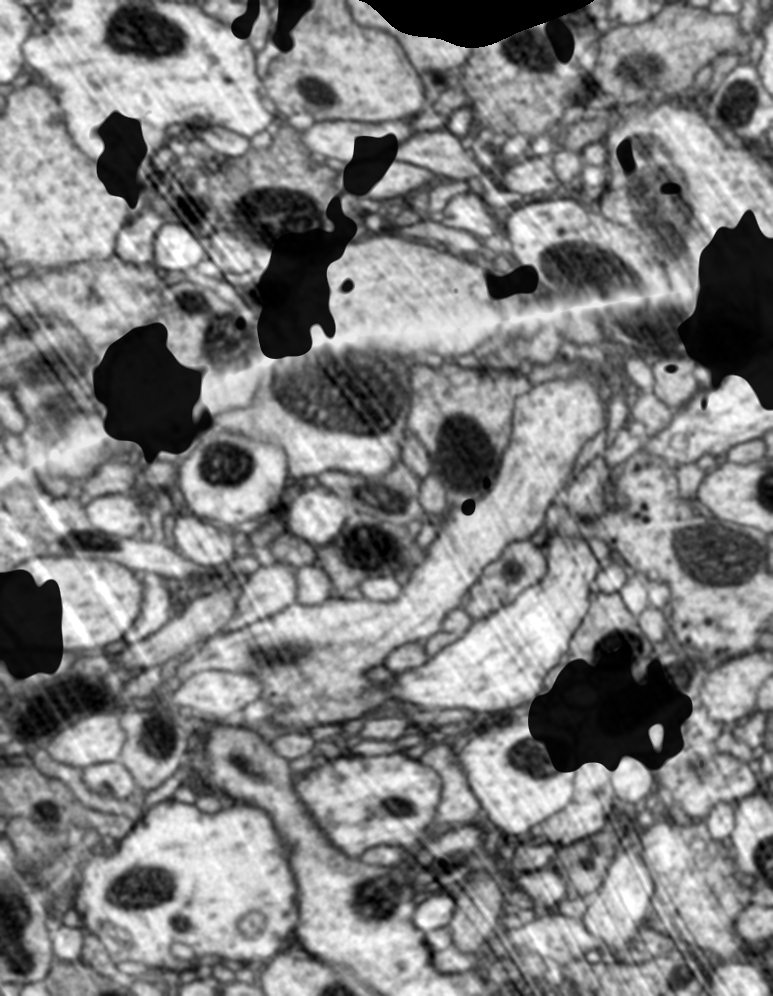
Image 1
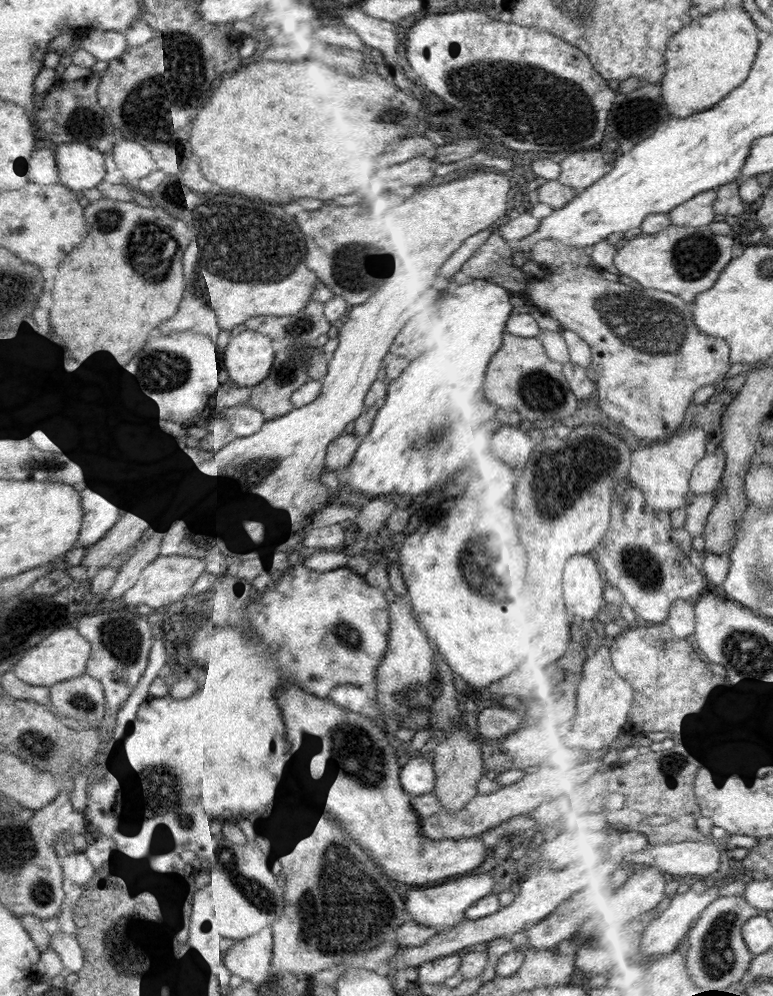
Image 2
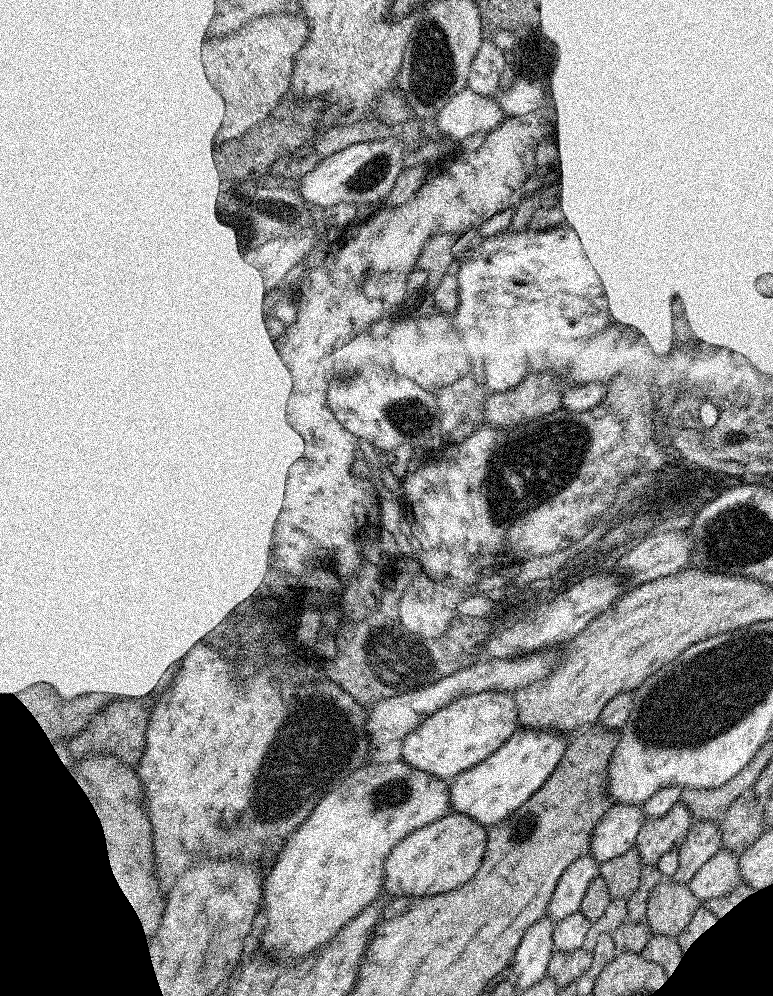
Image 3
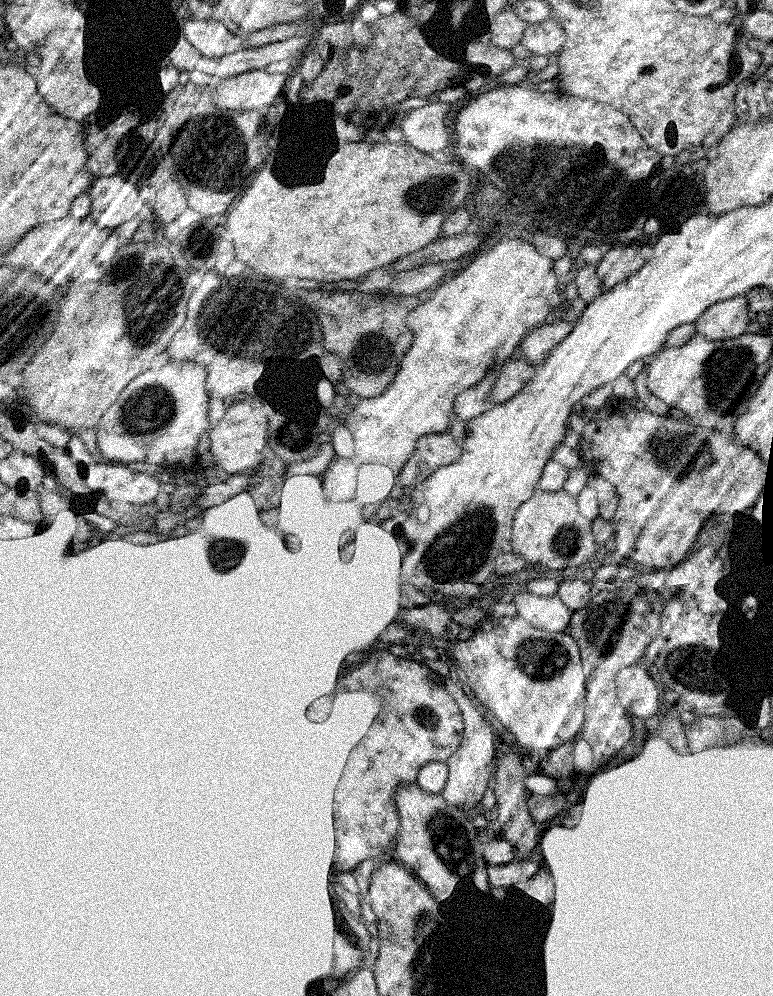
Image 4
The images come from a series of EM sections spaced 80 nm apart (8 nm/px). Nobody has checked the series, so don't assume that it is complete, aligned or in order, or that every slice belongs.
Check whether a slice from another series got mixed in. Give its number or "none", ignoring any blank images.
3

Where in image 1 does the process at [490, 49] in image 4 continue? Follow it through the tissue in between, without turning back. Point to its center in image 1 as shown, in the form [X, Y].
[537, 174]

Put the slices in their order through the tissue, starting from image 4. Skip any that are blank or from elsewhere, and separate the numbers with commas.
4, 2, 1

